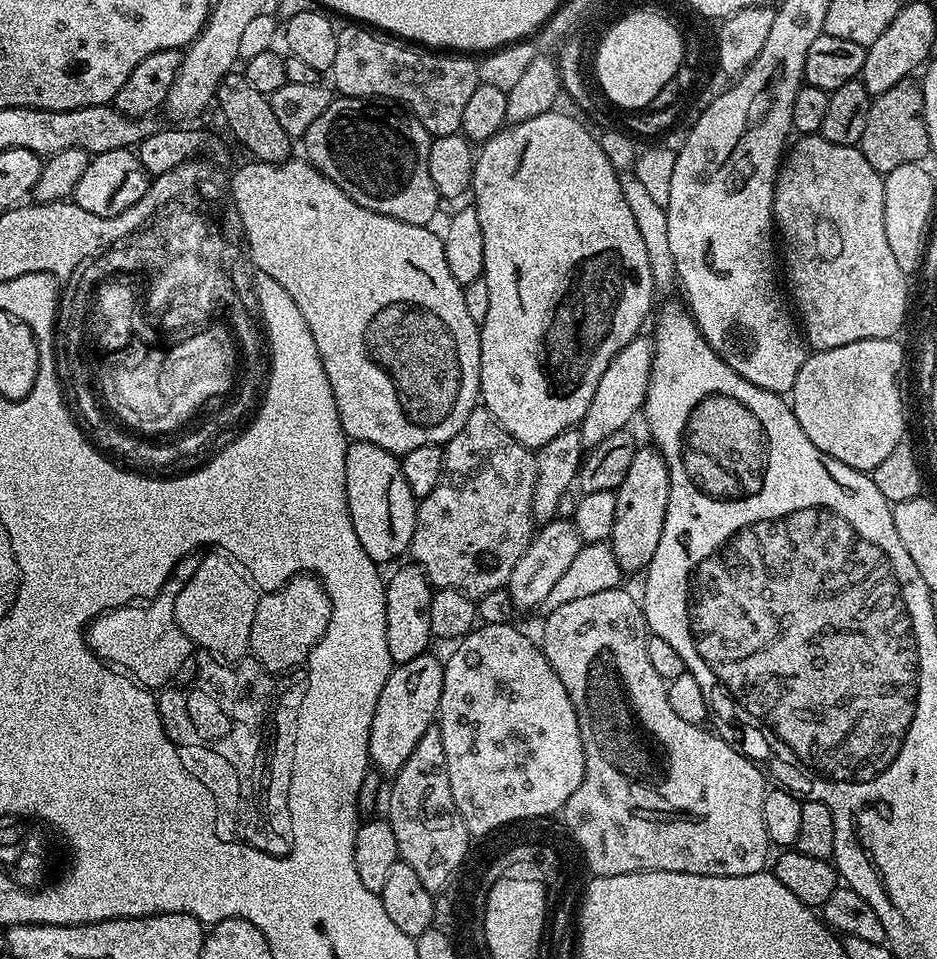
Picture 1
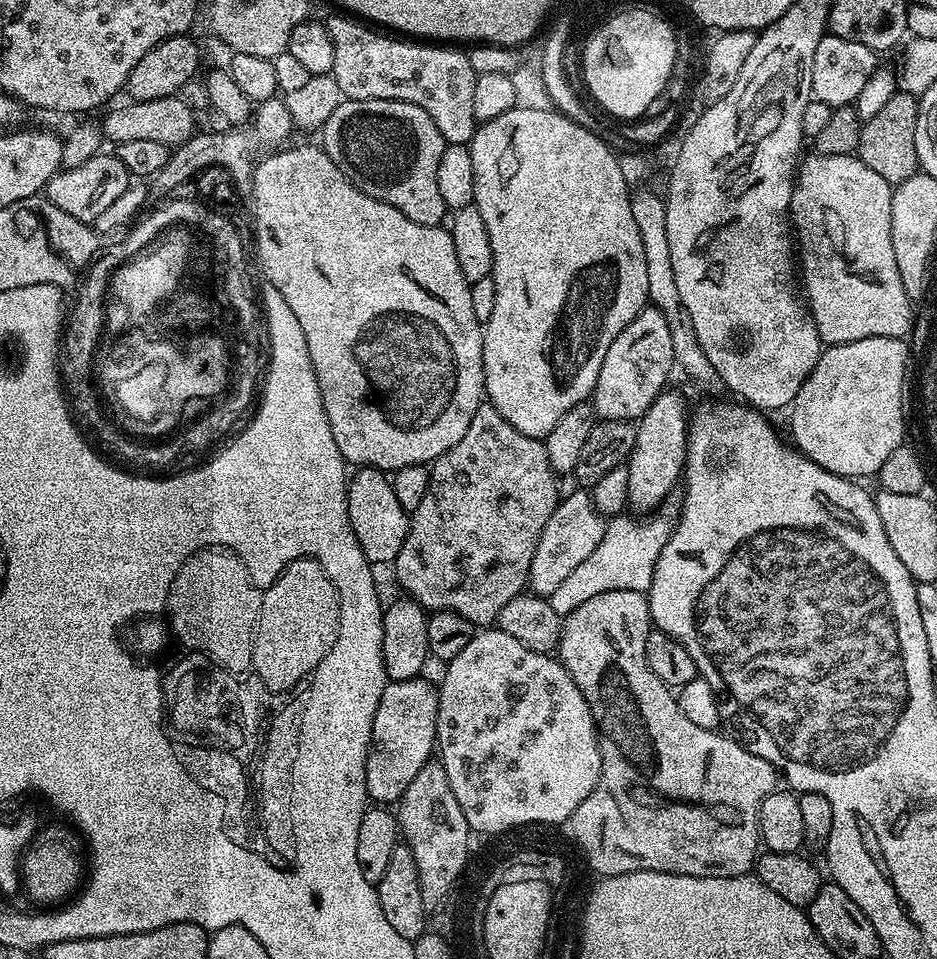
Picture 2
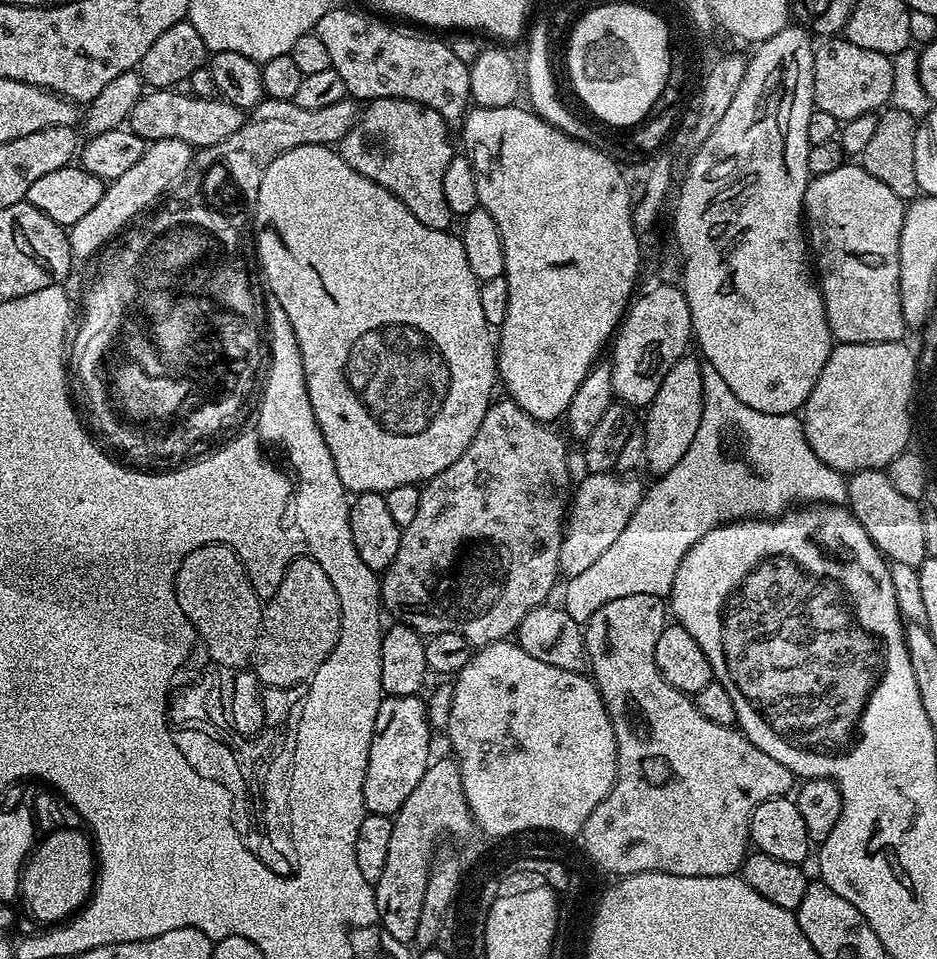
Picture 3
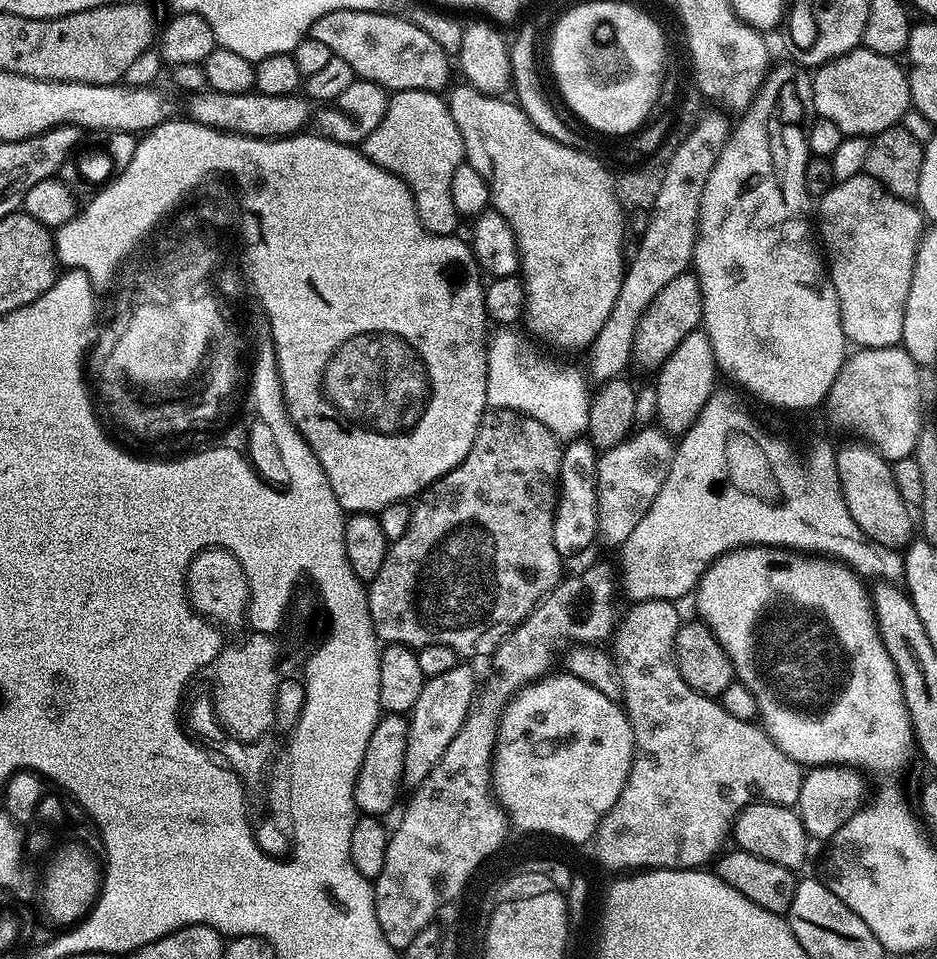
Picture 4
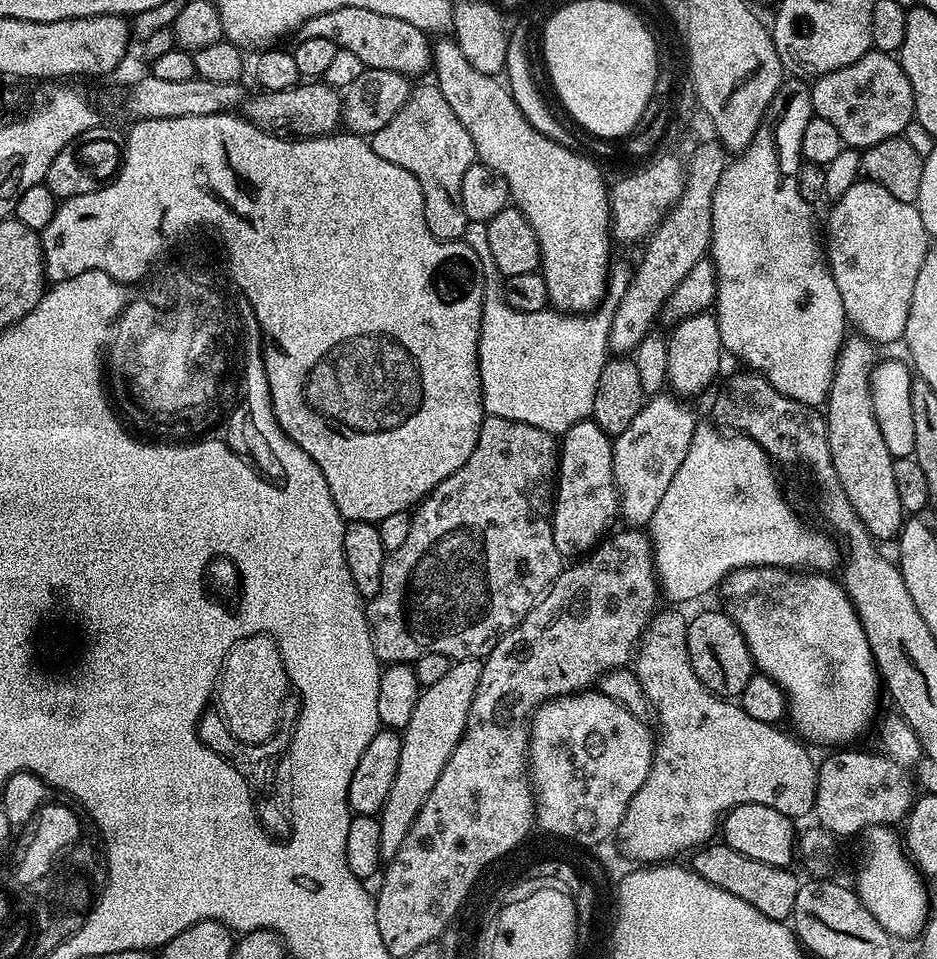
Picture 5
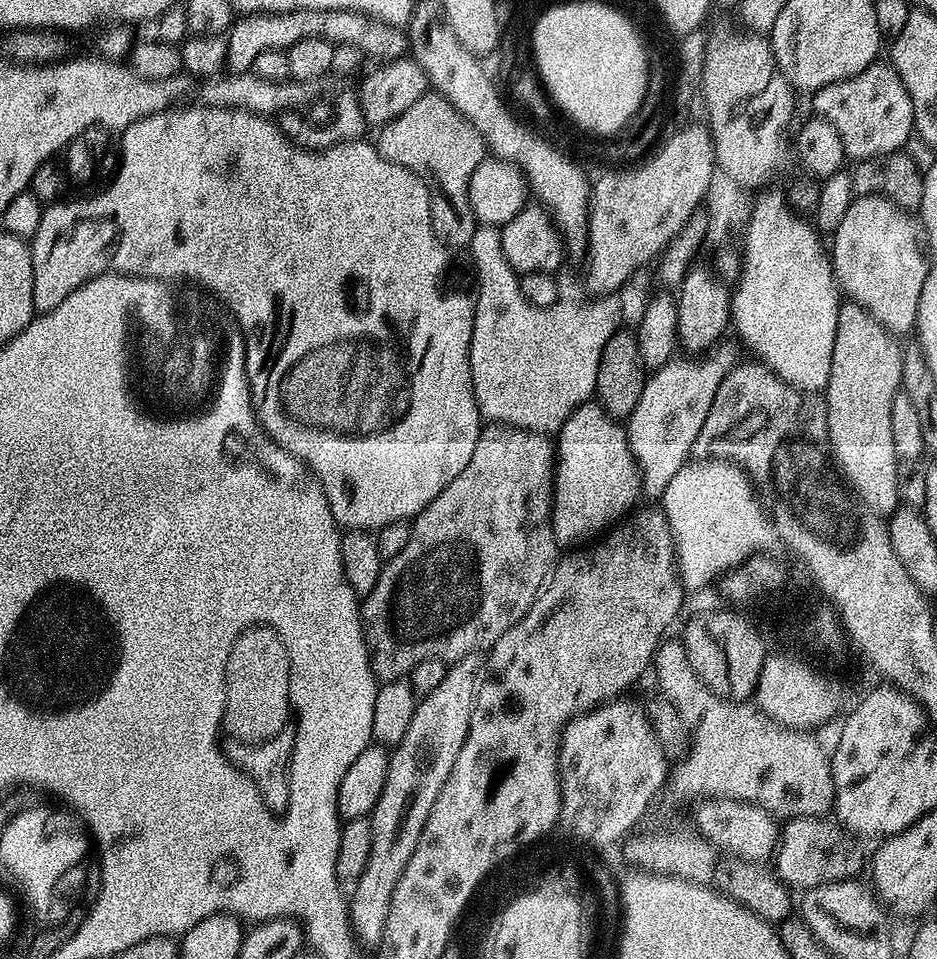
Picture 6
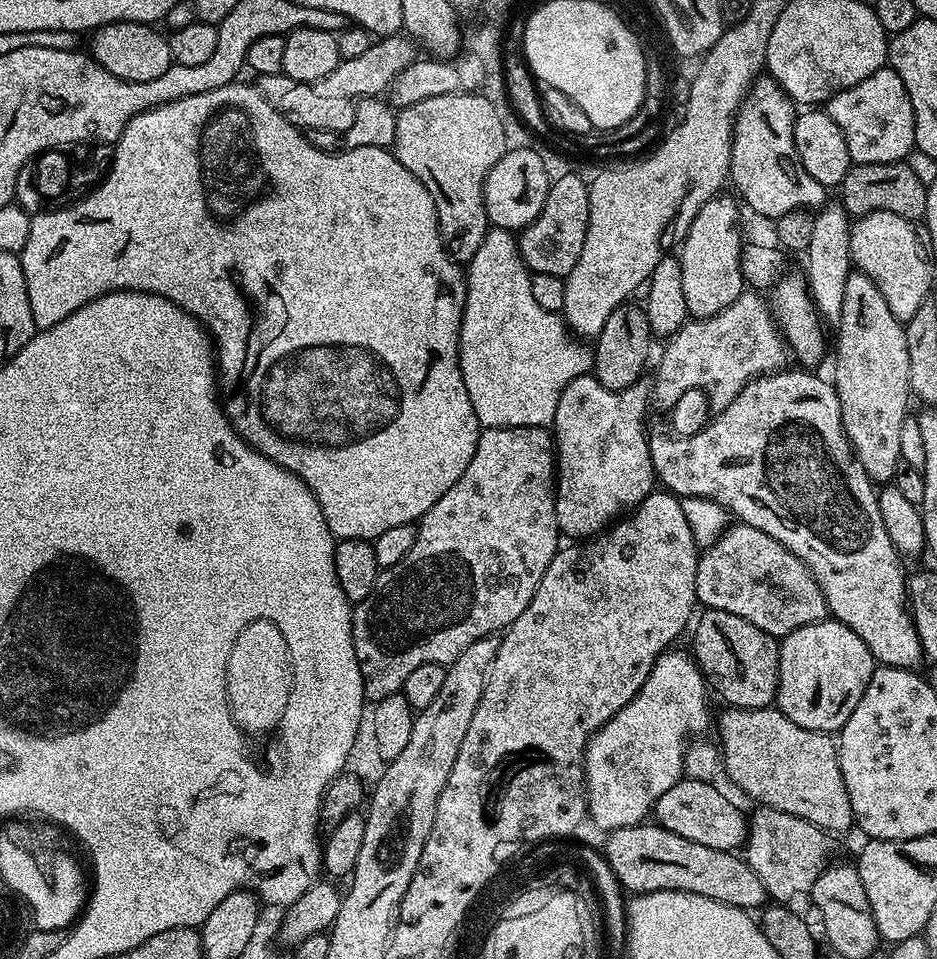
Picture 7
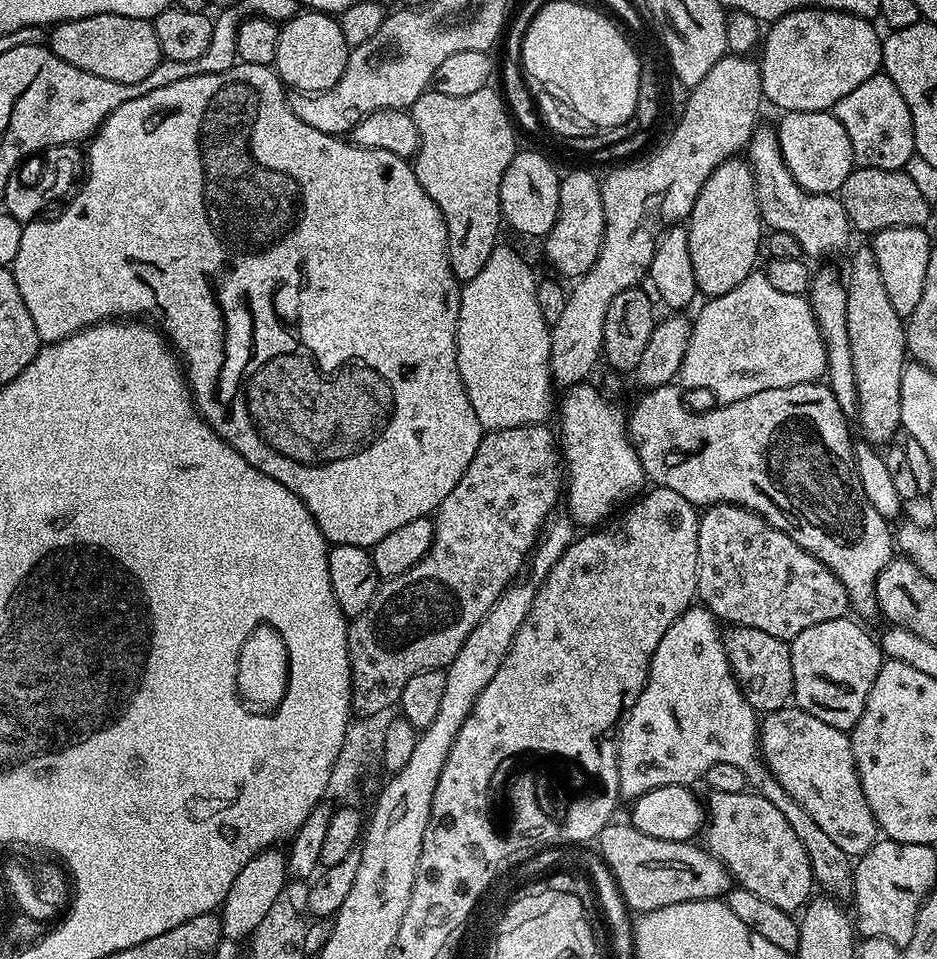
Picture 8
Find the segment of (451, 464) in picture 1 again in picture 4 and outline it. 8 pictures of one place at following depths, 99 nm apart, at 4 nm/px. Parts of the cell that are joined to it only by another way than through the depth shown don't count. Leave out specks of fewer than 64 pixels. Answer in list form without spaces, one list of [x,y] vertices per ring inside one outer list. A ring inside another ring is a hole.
[[[492,408],[485,411],[482,422],[478,426],[478,434],[474,438],[474,446],[442,478],[438,478],[425,491],[421,492],[415,501],[410,526],[406,526],[406,534],[402,538],[391,541],[386,558],[382,562],[382,570],[367,585],[368,605],[370,606],[370,618],[376,631],[377,640],[384,644],[407,644],[413,650],[419,650],[426,646],[450,646],[450,650],[456,652],[457,657],[484,656],[491,657],[492,653],[517,626],[536,609],[544,597],[549,596],[556,585],[562,579],[560,563],[562,557],[554,546],[554,522],[558,489],[560,487],[560,463],[563,461],[565,449],[556,435],[542,422],[530,418],[524,412],[515,412],[509,408]]]

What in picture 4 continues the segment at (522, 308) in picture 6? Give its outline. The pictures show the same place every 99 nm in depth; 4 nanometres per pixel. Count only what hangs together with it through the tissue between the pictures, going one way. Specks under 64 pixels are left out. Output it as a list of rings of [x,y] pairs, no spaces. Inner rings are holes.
[[[500,330],[491,337],[488,346],[488,377],[486,394],[492,408],[509,408],[524,412],[542,422],[561,442],[579,441],[588,430],[589,381],[576,368],[560,368],[548,364],[528,364],[520,349],[515,331]]]

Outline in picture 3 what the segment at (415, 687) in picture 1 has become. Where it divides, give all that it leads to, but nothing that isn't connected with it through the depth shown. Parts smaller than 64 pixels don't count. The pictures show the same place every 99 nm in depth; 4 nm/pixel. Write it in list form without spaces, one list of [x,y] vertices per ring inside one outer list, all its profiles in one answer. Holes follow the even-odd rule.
[[[419,695],[384,696],[381,699],[362,786],[365,813],[396,815],[402,802],[410,798],[414,786],[422,782],[422,774],[428,769],[432,735],[434,729],[428,722],[428,705]]]

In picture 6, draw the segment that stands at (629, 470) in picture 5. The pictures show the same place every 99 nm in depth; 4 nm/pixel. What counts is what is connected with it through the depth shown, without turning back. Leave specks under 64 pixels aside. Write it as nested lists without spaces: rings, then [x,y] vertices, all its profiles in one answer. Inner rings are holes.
[[[728,342],[721,343],[719,346],[713,347],[707,354],[701,355],[699,358],[684,358],[688,360],[680,360],[681,358],[673,358],[668,361],[667,364],[661,366],[661,368],[655,369],[651,373],[650,378],[645,379],[644,389],[642,390],[642,398],[638,398],[638,406],[634,406],[631,416],[626,420],[626,431],[628,437],[629,450],[632,451],[636,464],[640,469],[640,483],[642,485],[643,495],[649,496],[650,499],[659,501],[663,497],[666,486],[670,486],[670,478],[674,478],[674,474],[678,474],[678,470],[682,470],[682,466],[689,463],[690,457],[688,456],[692,452],[692,447],[698,444],[700,440],[700,431],[702,426],[706,422],[706,414],[710,414],[710,406],[714,402],[714,394],[718,390],[718,386],[722,382],[722,378],[730,369],[735,368],[738,363],[738,357],[734,349],[728,345]]]

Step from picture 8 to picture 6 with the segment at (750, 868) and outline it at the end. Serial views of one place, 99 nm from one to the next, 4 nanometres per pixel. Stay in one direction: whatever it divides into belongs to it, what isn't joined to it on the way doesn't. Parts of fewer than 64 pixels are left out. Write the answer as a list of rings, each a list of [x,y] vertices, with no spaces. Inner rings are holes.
[[[794,816],[783,825],[774,853],[774,871],[789,889],[807,890],[839,880],[855,880],[863,868],[865,871],[866,852],[864,856],[861,841],[847,828],[829,820],[818,816]]]

